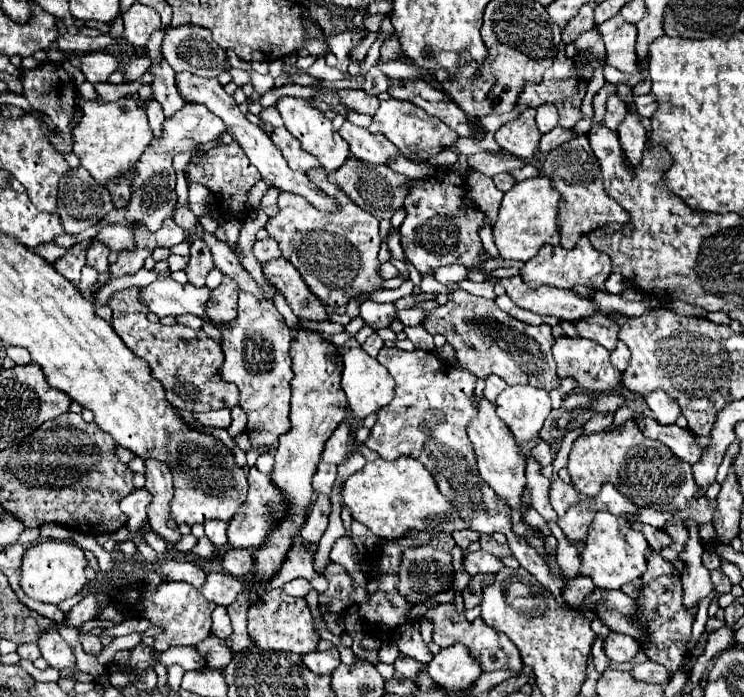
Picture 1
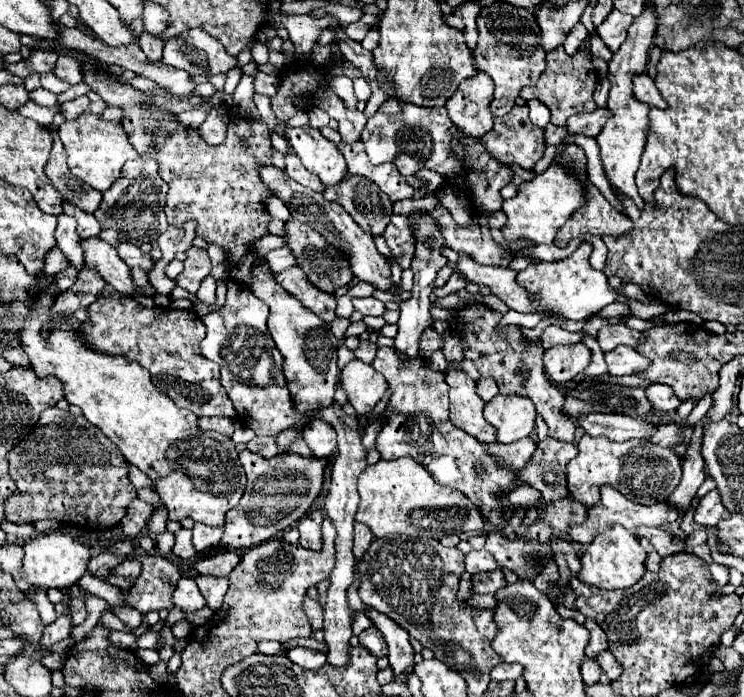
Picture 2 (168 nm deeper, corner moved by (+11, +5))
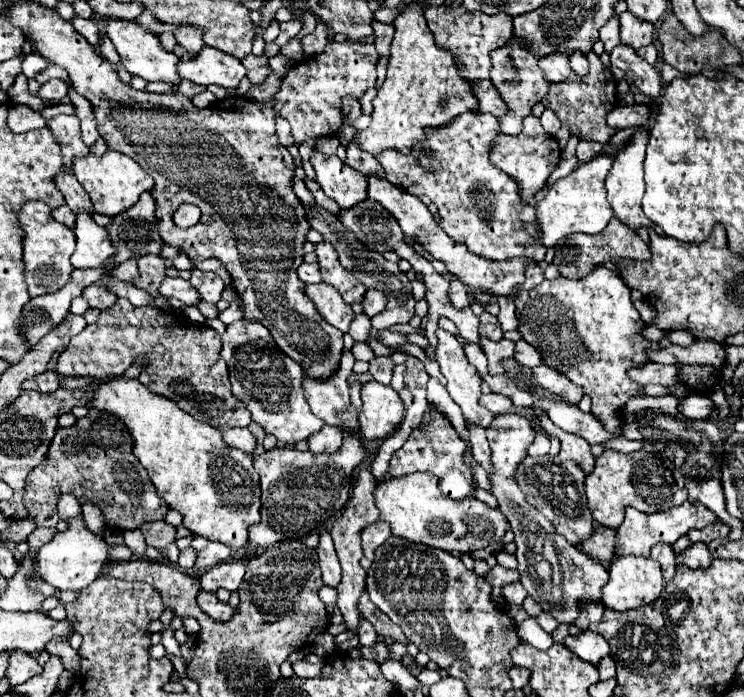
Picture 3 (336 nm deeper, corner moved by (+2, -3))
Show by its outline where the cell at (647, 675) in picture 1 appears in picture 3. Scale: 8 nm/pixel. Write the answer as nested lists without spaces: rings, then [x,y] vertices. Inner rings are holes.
[[[604,656],[598,662],[598,672],[600,672],[600,680],[608,680],[608,678],[616,678],[616,664],[612,660],[612,656]]]

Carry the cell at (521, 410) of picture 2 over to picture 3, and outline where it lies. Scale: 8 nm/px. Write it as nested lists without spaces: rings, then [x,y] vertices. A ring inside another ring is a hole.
[[[502,414],[492,420],[490,428],[486,428],[486,436],[490,442],[494,468],[488,474],[492,482],[490,494],[498,500],[498,510],[508,518],[510,530],[514,532],[520,582],[526,588],[528,596],[532,596],[532,600],[540,604],[544,612],[580,612],[584,604],[602,604],[602,586],[608,580],[608,570],[600,562],[586,556],[580,548],[572,546],[564,536],[554,532],[554,526],[542,516],[542,512],[528,504],[524,492],[518,488],[516,470],[518,464],[528,456],[528,446],[536,436],[536,428],[532,428],[532,424],[524,416]],[[540,564],[546,564],[546,568],[550,570],[538,572]]]

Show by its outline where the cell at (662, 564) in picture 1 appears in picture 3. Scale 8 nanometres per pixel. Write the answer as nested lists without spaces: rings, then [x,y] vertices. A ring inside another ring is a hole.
[[[656,544],[652,548],[652,558],[656,558],[660,564],[662,564],[662,572],[664,572],[664,578],[666,580],[672,580],[674,572],[676,572],[676,556],[674,556],[674,550],[670,544]]]

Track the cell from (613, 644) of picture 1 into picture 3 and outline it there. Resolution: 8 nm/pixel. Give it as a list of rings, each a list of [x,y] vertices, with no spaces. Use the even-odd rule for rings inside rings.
[[[590,630],[580,632],[578,636],[566,636],[562,638],[562,644],[570,648],[574,654],[578,654],[578,658],[588,660],[590,664],[598,664],[608,654],[606,640]]]

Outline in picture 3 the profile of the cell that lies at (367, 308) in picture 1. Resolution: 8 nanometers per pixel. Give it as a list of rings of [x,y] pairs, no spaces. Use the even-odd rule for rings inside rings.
[[[370,288],[368,292],[366,292],[366,296],[364,296],[364,302],[362,302],[362,306],[364,306],[364,314],[366,316],[376,316],[376,314],[380,314],[384,308],[386,308],[386,294],[382,292],[382,290],[378,290],[378,288]]]

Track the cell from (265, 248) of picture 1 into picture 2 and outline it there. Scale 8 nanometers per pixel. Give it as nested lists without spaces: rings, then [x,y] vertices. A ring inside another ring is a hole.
[[[289,248],[271,250],[271,252],[265,256],[265,260],[267,260],[267,264],[269,264],[269,268],[271,268],[273,272],[281,272],[281,270],[285,270],[285,268],[289,268],[289,266],[295,264],[295,256],[291,254]]]

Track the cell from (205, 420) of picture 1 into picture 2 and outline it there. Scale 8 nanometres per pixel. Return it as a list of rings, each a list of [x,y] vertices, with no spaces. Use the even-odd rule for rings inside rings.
[[[213,416],[213,418],[199,418],[199,428],[201,430],[215,430],[219,434],[231,436],[233,434],[233,420],[225,416]]]

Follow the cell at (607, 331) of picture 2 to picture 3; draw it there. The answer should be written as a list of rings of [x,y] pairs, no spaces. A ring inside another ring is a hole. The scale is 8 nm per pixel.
[[[694,340],[694,344],[686,348],[670,344],[666,350],[650,350],[648,354],[652,362],[660,364],[698,364],[698,366],[722,368],[726,362],[726,344]]]

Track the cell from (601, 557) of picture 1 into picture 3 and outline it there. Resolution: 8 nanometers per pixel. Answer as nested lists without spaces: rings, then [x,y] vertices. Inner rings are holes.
[[[620,556],[610,564],[610,580],[608,584],[602,588],[604,592],[604,604],[612,610],[632,610],[632,608],[640,608],[646,604],[652,604],[654,600],[658,600],[658,596],[664,590],[664,578],[662,578],[662,570],[660,564],[652,558],[638,558],[638,556]]]

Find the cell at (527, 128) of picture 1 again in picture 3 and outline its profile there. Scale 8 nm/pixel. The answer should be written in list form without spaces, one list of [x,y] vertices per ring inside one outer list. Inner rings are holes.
[[[526,116],[524,118],[524,128],[520,134],[516,136],[506,136],[500,134],[496,138],[496,146],[490,152],[490,162],[500,168],[502,172],[506,172],[512,180],[516,180],[520,194],[522,194],[522,202],[528,204],[530,198],[546,186],[548,176],[554,172],[554,168],[560,162],[560,146],[556,142],[554,136],[546,134],[540,120],[536,116]]]

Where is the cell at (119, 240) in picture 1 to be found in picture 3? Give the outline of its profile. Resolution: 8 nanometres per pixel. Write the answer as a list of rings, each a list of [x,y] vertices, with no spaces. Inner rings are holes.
[[[166,276],[162,286],[160,286],[160,294],[166,296],[166,298],[178,300],[184,306],[198,306],[198,302],[200,302],[200,296],[194,290],[194,286],[188,280],[182,280],[182,278]]]

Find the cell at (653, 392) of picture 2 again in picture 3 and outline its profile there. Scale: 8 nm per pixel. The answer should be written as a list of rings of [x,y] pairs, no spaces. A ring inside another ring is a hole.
[[[688,394],[682,398],[680,402],[680,412],[686,416],[686,418],[696,418],[696,420],[706,420],[710,418],[710,414],[716,410],[714,402],[706,396],[706,394]]]

